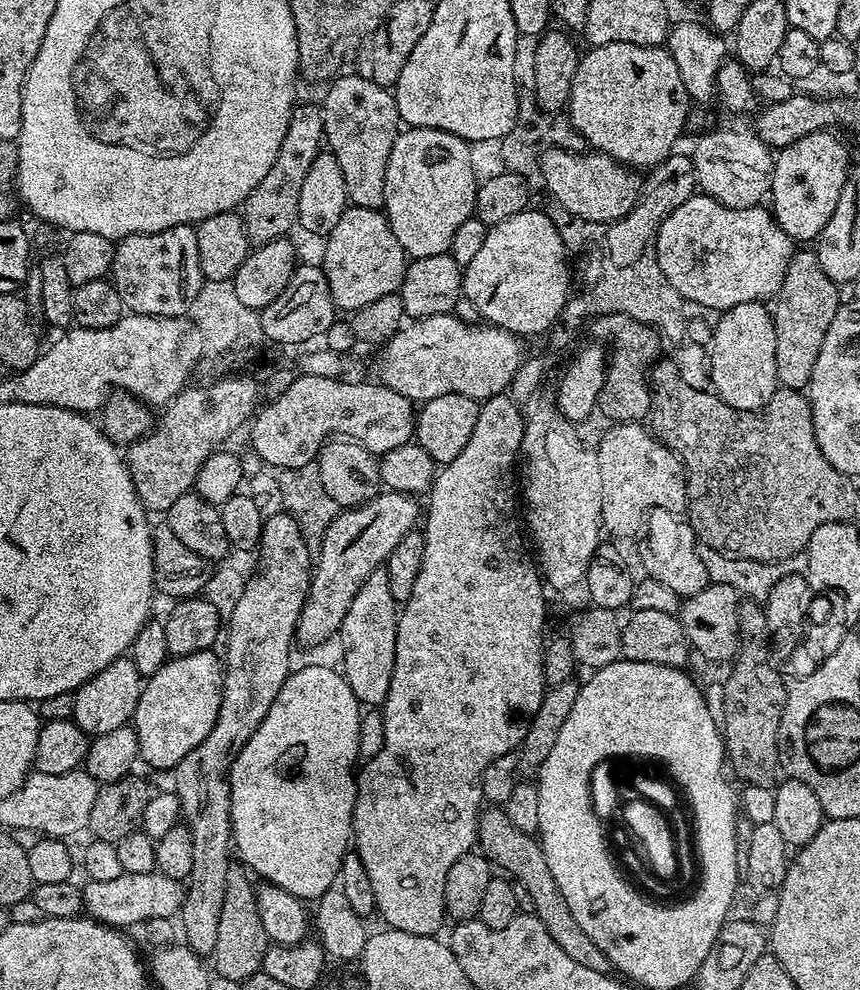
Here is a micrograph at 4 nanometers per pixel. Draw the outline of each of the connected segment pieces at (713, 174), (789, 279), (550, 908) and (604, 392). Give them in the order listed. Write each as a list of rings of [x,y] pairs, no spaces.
[[[755,131],[708,132],[690,152],[699,191],[728,208],[755,208],[772,191],[773,149],[756,137]]]
[[[793,251],[792,261],[786,270],[786,278],[774,297],[770,311],[774,322],[774,354],[778,362],[776,383],[782,388],[807,389],[810,374],[814,374],[814,362],[818,362],[818,350],[826,339],[826,330],[834,322],[834,314],[840,309],[841,289],[822,270],[815,251]]]
[[[488,806],[481,811],[480,821],[476,827],[476,839],[479,851],[491,860],[501,873],[507,874],[515,883],[526,888],[534,901],[534,915],[546,926],[550,938],[558,942],[558,947],[573,962],[580,963],[590,970],[598,970],[598,974],[609,974],[613,971],[610,958],[594,946],[594,942],[586,935],[586,930],[578,926],[574,914],[570,914],[570,906],[566,906],[566,898],[562,898],[562,890],[558,890],[558,882],[554,882],[554,874],[550,874],[550,866],[546,866],[546,854],[540,849],[540,841],[531,832],[518,830],[514,822],[505,814],[503,807]]]
[[[622,312],[597,315],[591,326],[591,339],[606,346],[608,351],[598,405],[602,413],[618,424],[647,421],[652,410],[652,389],[646,370],[651,369],[661,355],[661,333],[648,322],[638,322],[638,318]]]

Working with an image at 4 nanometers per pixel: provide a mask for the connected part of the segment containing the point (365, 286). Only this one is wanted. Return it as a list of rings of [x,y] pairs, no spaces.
[[[350,206],[342,214],[342,218],[338,218],[334,230],[330,230],[323,244],[322,267],[326,282],[330,282],[330,294],[337,309],[344,311],[345,308],[345,313],[351,314],[362,306],[370,306],[370,302],[378,298],[386,298],[386,294],[399,292],[406,257],[402,246],[398,246],[398,238],[394,238],[394,230],[390,230],[390,222],[383,211]]]

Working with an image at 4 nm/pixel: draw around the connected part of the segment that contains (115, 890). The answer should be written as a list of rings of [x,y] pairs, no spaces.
[[[123,872],[110,882],[88,880],[83,885],[83,911],[98,924],[117,930],[128,930],[131,924],[143,926],[150,918],[172,920],[184,905],[185,885],[161,872],[130,874]]]

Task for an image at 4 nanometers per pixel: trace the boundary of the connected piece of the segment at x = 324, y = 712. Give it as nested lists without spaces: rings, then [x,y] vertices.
[[[312,664],[309,668],[300,668],[289,675],[288,680],[278,690],[278,698],[274,698],[274,706],[270,706],[270,714],[262,718],[258,730],[250,734],[246,746],[232,761],[232,771],[228,773],[230,782],[230,802],[232,803],[232,843],[237,857],[253,873],[257,872],[261,881],[277,884],[282,890],[294,894],[299,900],[316,902],[325,891],[337,883],[342,866],[342,858],[349,851],[352,838],[352,815],[356,805],[356,777],[354,769],[357,767],[359,754],[359,726],[362,715],[362,705],[356,700],[351,688],[339,671],[327,668],[324,664]]]

